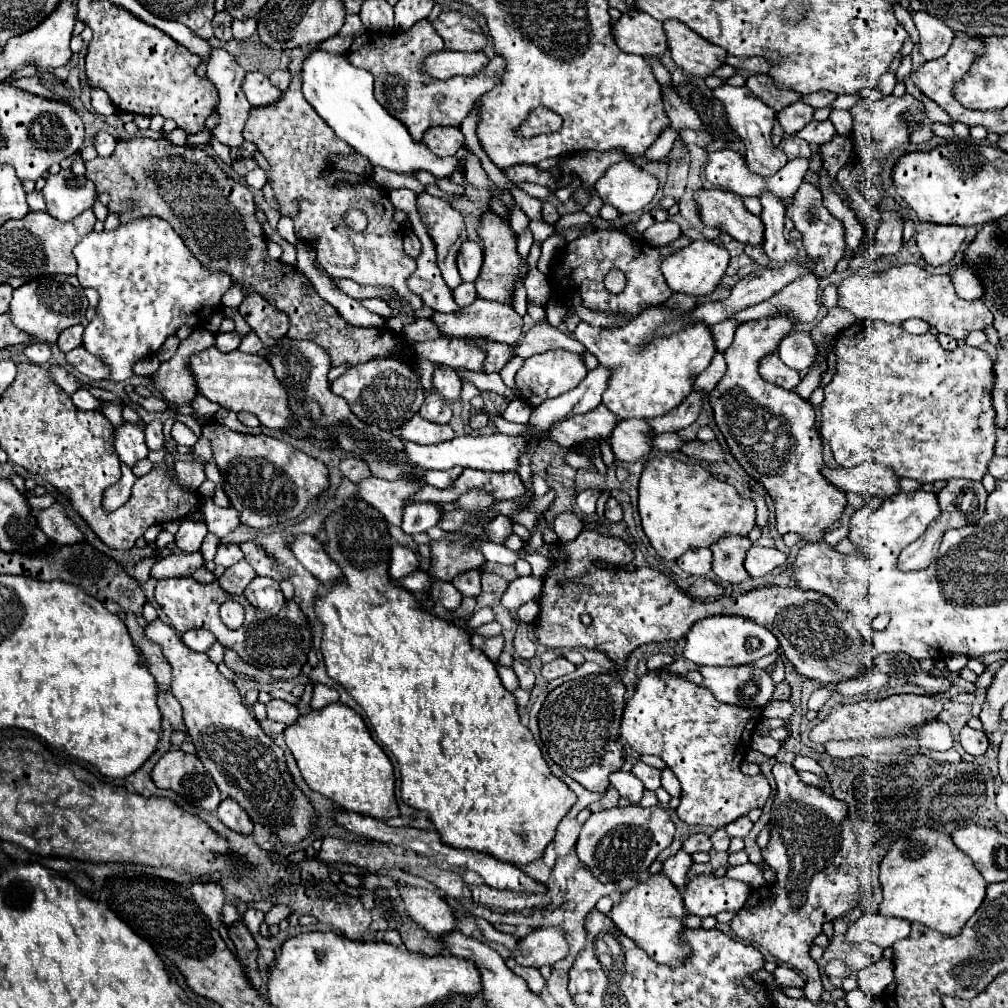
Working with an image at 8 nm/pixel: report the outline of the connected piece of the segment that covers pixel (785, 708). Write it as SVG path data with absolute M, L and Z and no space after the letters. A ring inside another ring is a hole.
M770 702L764 708L762 718L790 718L794 714L794 706L790 702Z

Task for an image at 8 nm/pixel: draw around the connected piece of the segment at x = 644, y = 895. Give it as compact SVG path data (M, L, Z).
M652 874L646 880L638 880L634 888L630 888L626 894L622 894L620 902L612 906L610 918L614 924L630 936L648 956L654 956L654 960L662 964L678 964L678 960L684 960L690 956L690 948L680 942L680 930L684 928L682 916L686 914L682 896L678 888L664 876L664 874Z

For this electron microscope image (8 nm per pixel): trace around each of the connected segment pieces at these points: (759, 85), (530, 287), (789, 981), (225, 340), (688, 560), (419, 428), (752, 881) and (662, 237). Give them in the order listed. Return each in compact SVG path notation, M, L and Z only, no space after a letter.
M754 74L746 80L746 88L760 98L766 106L774 108L774 112L780 112L782 108L786 108L788 104L794 104L800 100L798 94L790 92L790 90L780 90L766 74Z
M534 242L528 254L528 274L524 280L524 288L526 288L526 298L532 304L544 304L550 296L550 282L548 278L538 270L536 262L540 258L540 244Z
M778 966L772 974L774 974L774 984L776 984L778 990L788 988L788 986L804 988L804 984L806 984L806 982L802 980L802 976L800 976L794 968L790 968L790 966Z
M218 332L216 334L216 348L222 352L232 352L240 346L240 336L236 332Z
M696 548L696 550L688 550L678 560L678 566L692 576L704 576L710 572L710 562L712 562L710 548Z
M416 414L412 420L402 424L402 438L416 444L440 444L454 438L454 430L448 424L434 424Z
M746 862L742 866L730 866L726 876L734 878L734 880L740 880L740 882L746 882L754 890L766 884L766 880L762 878L762 870L756 864L752 864L752 862Z
M666 220L666 222L658 222L658 224L650 226L650 228L646 228L642 238L652 246L666 246L666 244L674 242L680 234L682 234L680 226L676 222L672 222L672 220Z

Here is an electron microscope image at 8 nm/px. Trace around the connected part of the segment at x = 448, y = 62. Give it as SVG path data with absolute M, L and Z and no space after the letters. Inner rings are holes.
M440 50L428 54L422 62L422 70L436 80L446 80L454 76L476 76L486 64L486 56L482 52L450 52Z

